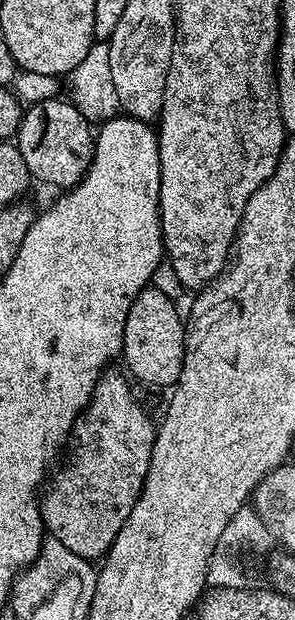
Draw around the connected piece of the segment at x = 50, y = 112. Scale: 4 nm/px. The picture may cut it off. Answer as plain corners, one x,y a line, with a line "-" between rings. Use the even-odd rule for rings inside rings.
56,97
30,104
24,110
17,132
17,146
21,157
25,157
27,174
32,180
40,179
41,182
48,183
51,187
70,189
83,180
83,174
89,169
91,158
95,155
95,135
92,124
87,122
87,118
70,101
63,97

